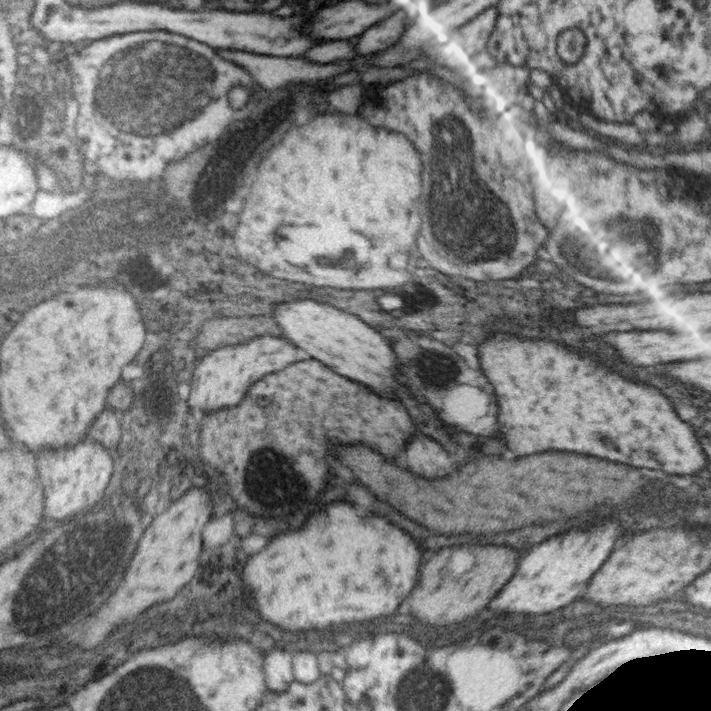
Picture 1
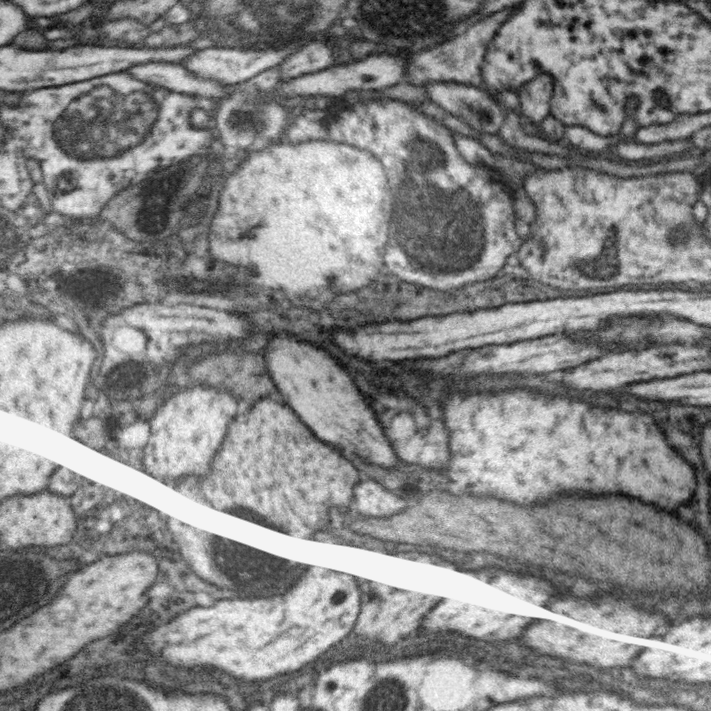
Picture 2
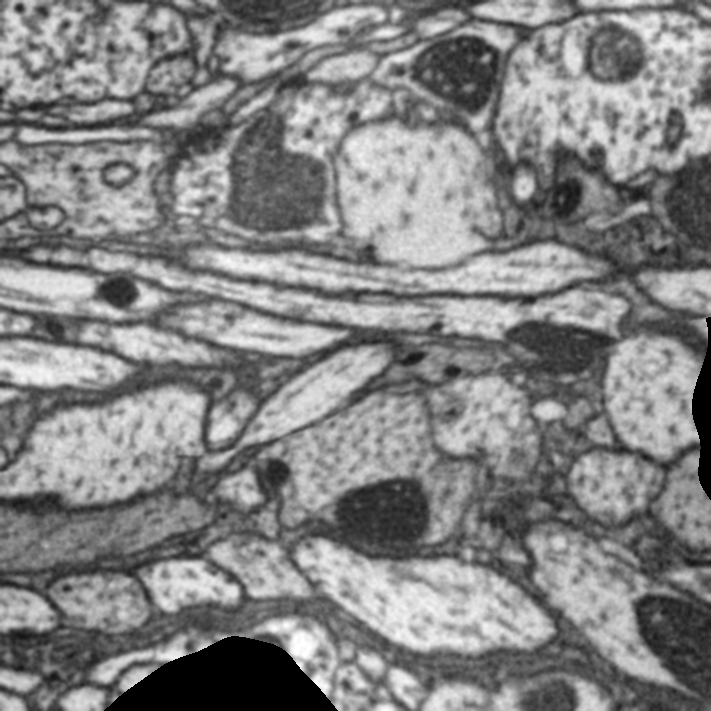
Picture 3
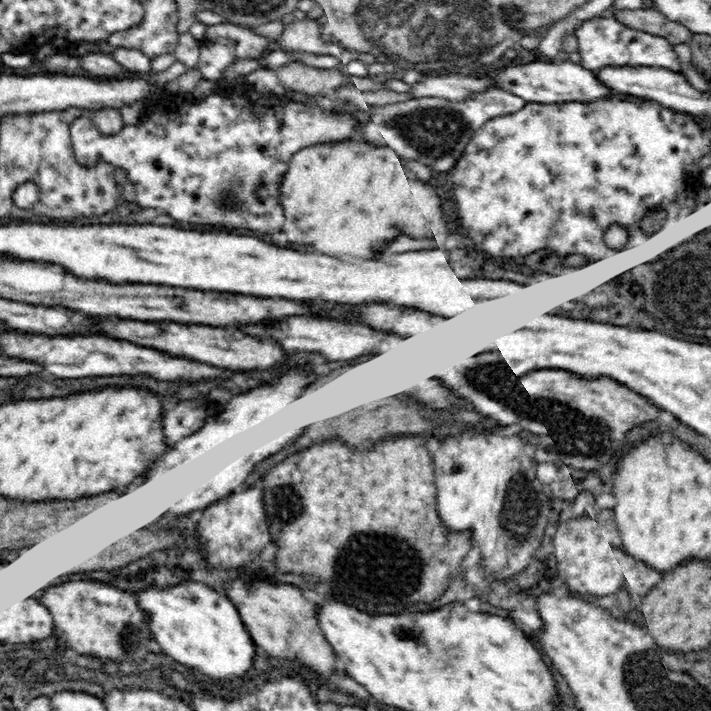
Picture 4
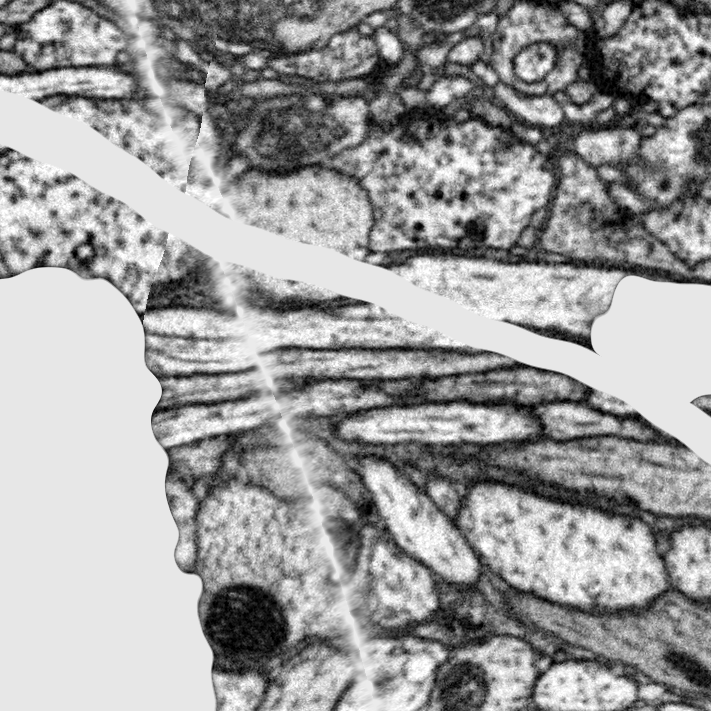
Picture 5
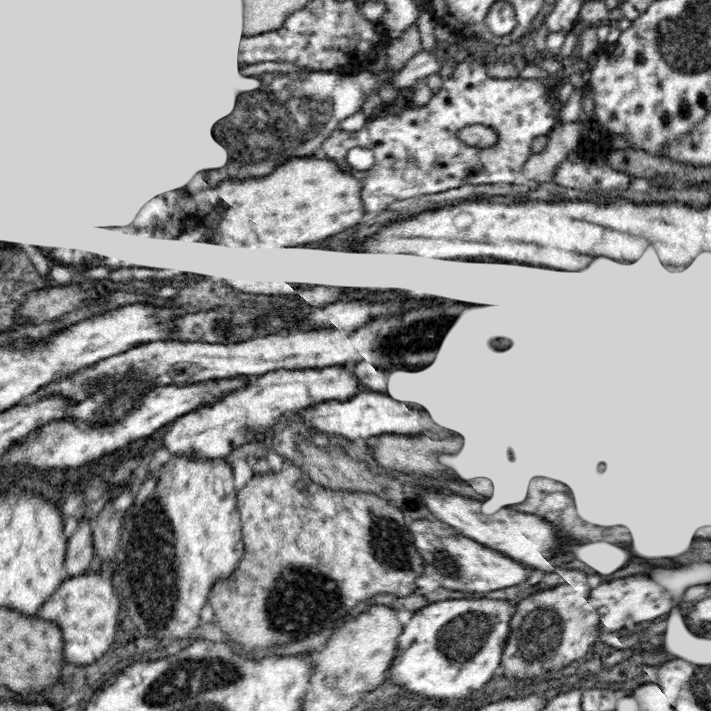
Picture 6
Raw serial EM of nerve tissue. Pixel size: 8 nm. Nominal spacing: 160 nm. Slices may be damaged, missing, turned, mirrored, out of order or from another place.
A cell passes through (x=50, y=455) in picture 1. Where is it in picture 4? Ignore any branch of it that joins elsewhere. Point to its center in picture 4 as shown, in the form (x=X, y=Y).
(x=592, y=554)

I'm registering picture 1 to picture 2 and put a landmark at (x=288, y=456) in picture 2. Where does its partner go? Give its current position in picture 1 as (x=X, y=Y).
(x=334, y=409)

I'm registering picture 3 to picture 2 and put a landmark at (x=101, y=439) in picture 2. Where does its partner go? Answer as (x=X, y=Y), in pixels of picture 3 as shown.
(x=573, y=404)

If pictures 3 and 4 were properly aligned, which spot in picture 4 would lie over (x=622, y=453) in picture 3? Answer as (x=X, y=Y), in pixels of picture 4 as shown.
(x=628, y=544)

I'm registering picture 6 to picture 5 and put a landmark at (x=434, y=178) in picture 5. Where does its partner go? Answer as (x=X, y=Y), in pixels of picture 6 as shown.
(x=420, y=136)

